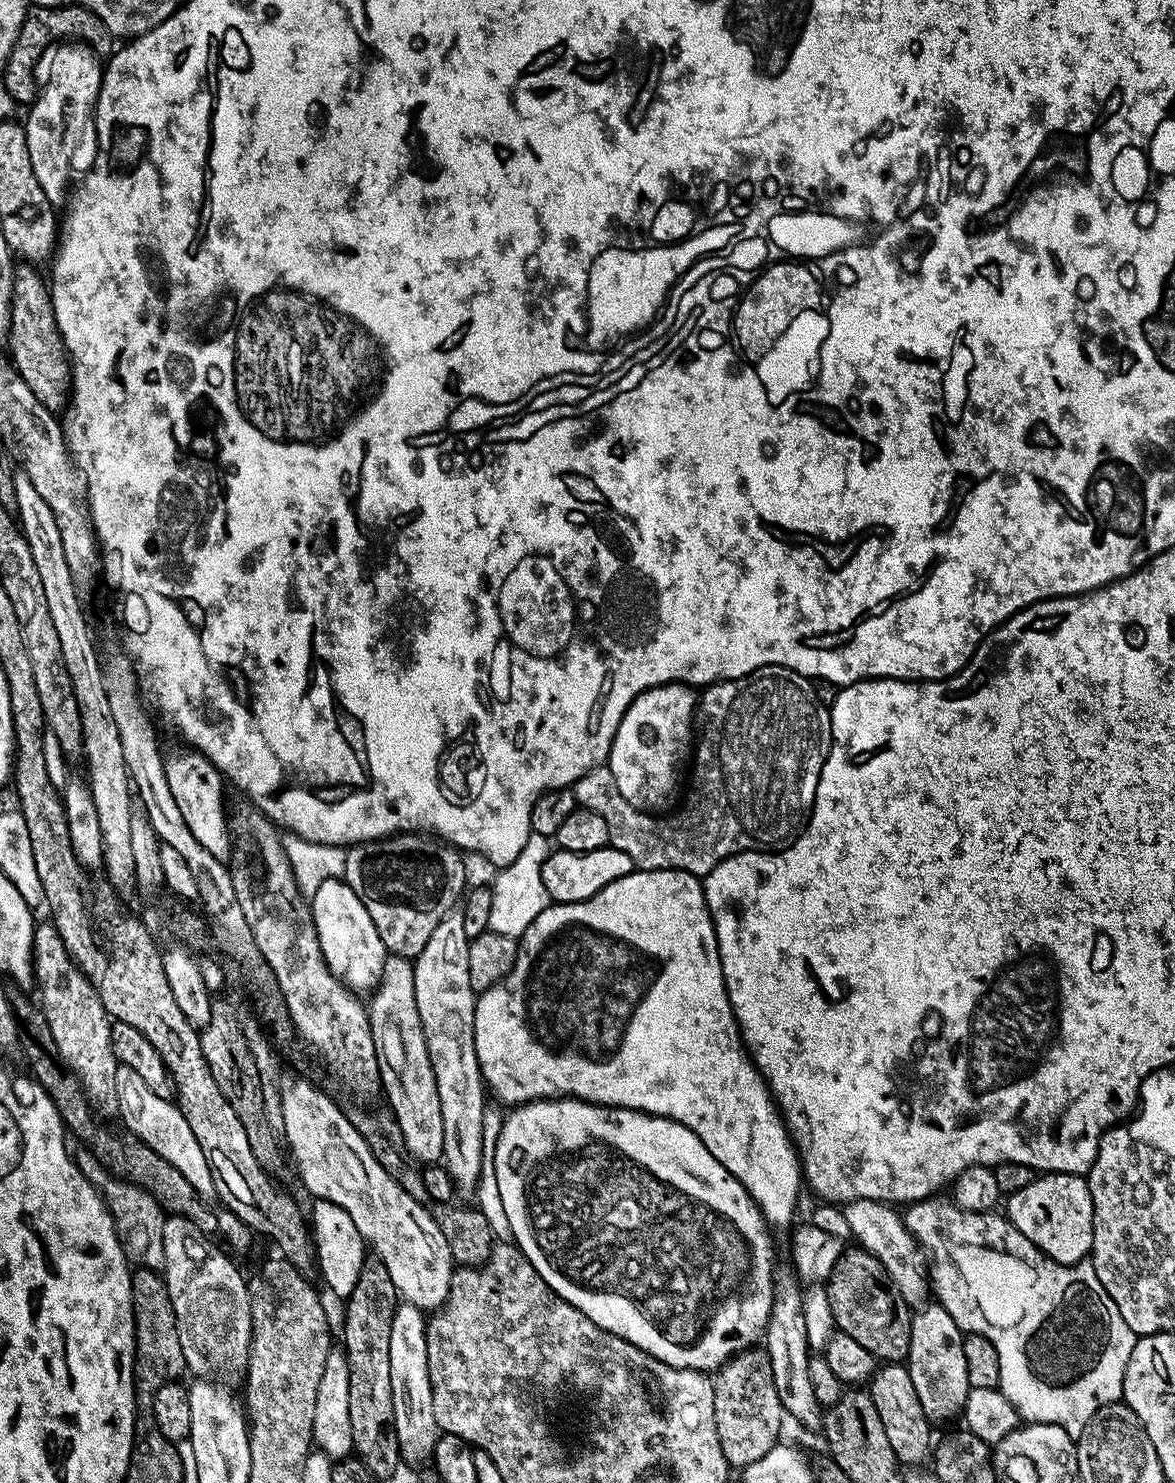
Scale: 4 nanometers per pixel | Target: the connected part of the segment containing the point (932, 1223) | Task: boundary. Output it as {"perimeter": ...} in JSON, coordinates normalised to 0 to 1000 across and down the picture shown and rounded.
{"perimeter":[[[800,808],[781,809],[778,812],[772,813],[768,817],[773,831],[778,834],[780,840],[786,842],[788,847],[788,844],[790,844],[791,866],[795,869],[796,876],[806,883],[809,889],[812,889],[812,891],[818,898],[821,900],[831,898],[833,901],[838,901],[846,908],[846,910],[849,910],[849,924],[851,924],[849,938],[865,949],[865,952],[867,953],[869,958],[900,960],[904,962],[904,964],[907,964],[907,967],[911,967],[913,970],[919,968],[924,959],[928,959],[928,956],[931,956],[934,950],[942,947],[951,946],[956,942],[958,921],[962,918],[962,913],[965,910],[969,902],[963,899],[962,894],[958,894],[955,886],[951,886],[951,881],[948,881],[948,875],[945,875],[945,873],[941,873],[938,864],[934,864],[934,859],[929,851],[920,851],[918,852],[897,851],[890,845],[883,843],[880,840],[880,837],[877,837],[877,835],[871,833],[858,823],[857,819],[851,818],[850,820],[850,817],[848,816],[843,817],[820,817],[815,813],[810,811],[809,808]]]}

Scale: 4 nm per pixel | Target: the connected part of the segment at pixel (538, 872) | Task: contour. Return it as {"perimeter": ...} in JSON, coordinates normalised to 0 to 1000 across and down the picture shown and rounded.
{"perimeter":[[[453,561],[451,565],[448,565],[448,570],[444,570],[441,579],[437,579],[437,581],[421,589],[422,594],[418,594],[417,596],[420,606],[415,622],[418,628],[441,633],[446,629],[448,624],[451,624],[451,622],[454,622],[454,619],[458,619],[458,616],[461,616],[461,614],[466,612],[468,608],[465,603],[465,597],[461,595],[461,584],[467,574],[467,564]]]}

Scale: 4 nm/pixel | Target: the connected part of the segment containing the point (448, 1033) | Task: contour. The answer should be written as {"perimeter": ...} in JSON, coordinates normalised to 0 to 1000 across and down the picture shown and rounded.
{"perimeter":[[[387,612],[378,617],[376,622],[369,624],[369,630],[366,630],[366,635],[359,638],[359,643],[352,645],[351,653],[352,654],[352,673],[356,676],[356,686],[359,686],[359,695],[363,697],[363,708],[366,711],[366,719],[369,720],[369,730],[373,732],[373,740],[376,743],[376,767],[378,768],[378,779],[376,785],[381,787],[381,793],[395,804],[402,804],[405,801],[405,798],[409,796],[409,787],[414,785],[414,774],[412,777],[412,739],[414,740],[414,732],[412,726],[409,723],[407,711],[403,708],[403,681],[405,680],[405,673],[407,670],[400,665],[400,646],[398,635],[400,632],[397,630],[391,612]]]}

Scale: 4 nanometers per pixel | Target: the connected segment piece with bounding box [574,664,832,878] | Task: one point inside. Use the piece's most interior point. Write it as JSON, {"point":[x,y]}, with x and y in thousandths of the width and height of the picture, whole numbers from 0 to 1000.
{"point":[647,500]}

